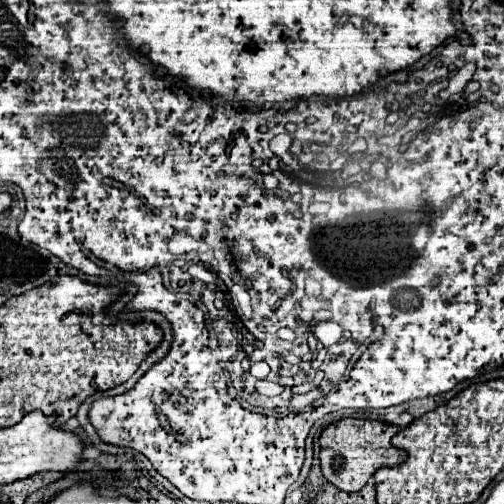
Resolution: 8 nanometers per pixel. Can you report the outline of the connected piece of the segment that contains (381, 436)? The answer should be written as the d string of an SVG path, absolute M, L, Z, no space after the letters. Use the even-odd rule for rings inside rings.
M342 420L338 424L330 424L320 436L320 462L322 474L328 482L344 492L360 490L370 476L374 476L380 468L398 466L406 460L406 454L392 446L392 436L400 432L398 426L378 422L378 420Z

